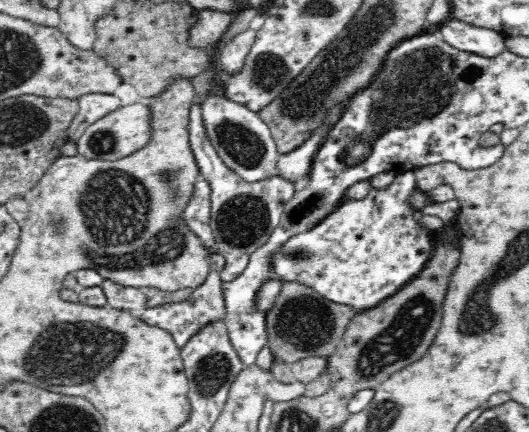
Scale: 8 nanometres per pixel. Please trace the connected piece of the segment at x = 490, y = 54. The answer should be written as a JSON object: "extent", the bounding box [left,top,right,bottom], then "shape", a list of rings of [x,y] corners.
{"extent":[439,20,505,58],"shape":[[[451,20],[439,28],[447,44],[463,52],[471,52],[483,58],[495,58],[505,51],[503,37],[495,30],[479,28],[459,20]]]}

